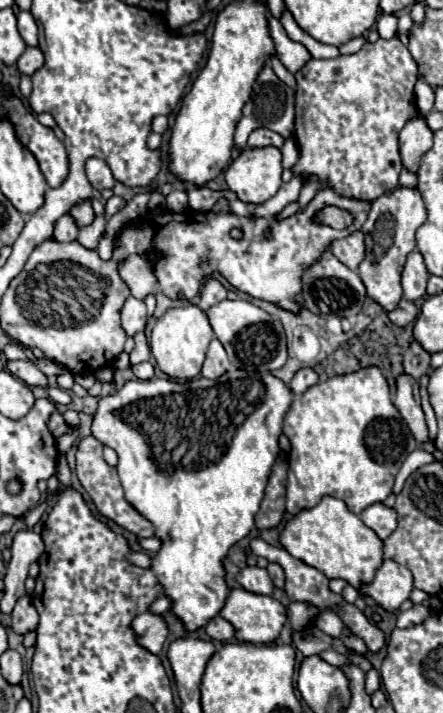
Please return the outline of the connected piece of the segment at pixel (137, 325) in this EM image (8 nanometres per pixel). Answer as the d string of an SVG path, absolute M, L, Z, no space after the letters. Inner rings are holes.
M130 296L122 306L122 328L128 336L146 328L146 306L142 300Z

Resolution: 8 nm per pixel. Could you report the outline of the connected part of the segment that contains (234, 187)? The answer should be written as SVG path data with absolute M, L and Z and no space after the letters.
M248 148L226 170L226 184L246 204L262 204L282 186L278 148Z

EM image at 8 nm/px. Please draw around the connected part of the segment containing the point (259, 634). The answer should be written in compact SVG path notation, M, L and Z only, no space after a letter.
M234 588L228 594L224 608L220 610L220 616L234 626L236 640L252 642L252 644L268 644L278 638L278 634L286 622L286 606L280 604L272 596L260 596L260 594L252 594L248 590L244 590L244 588Z

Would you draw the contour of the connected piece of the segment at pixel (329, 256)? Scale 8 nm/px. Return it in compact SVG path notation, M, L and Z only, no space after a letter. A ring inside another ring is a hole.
M324 250L322 256L304 270L304 274L302 274L302 294L300 296L302 296L302 304L312 314L328 320L332 316L338 316L338 318L356 316L362 310L366 290L364 290L360 276L354 270L346 268L330 250Z

